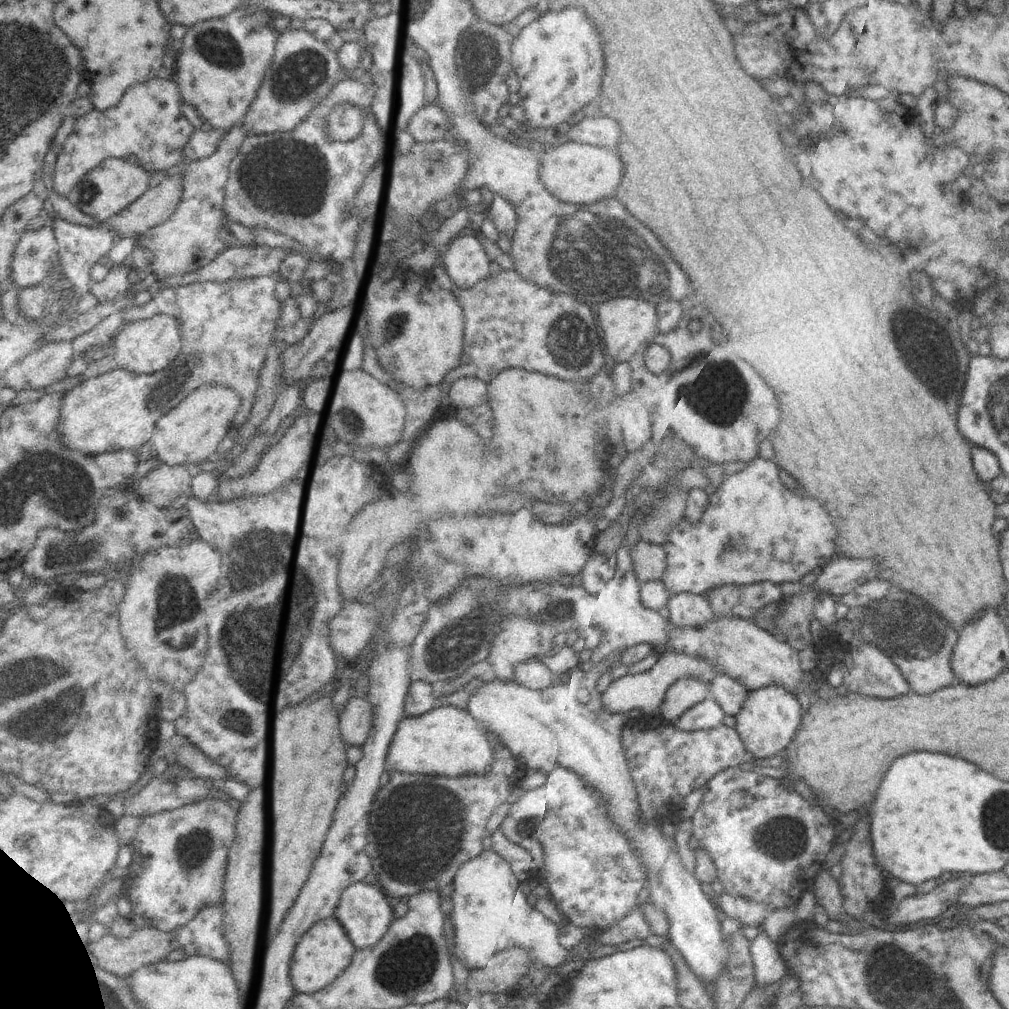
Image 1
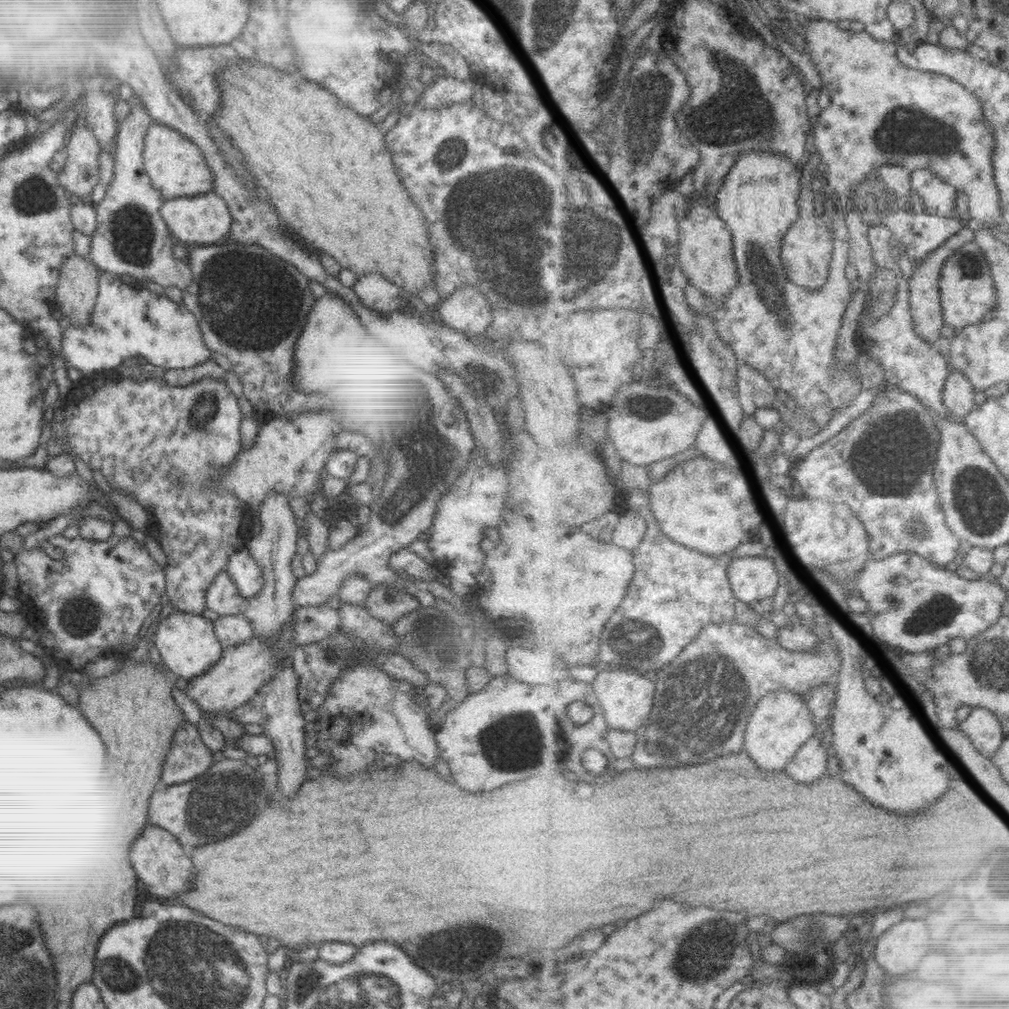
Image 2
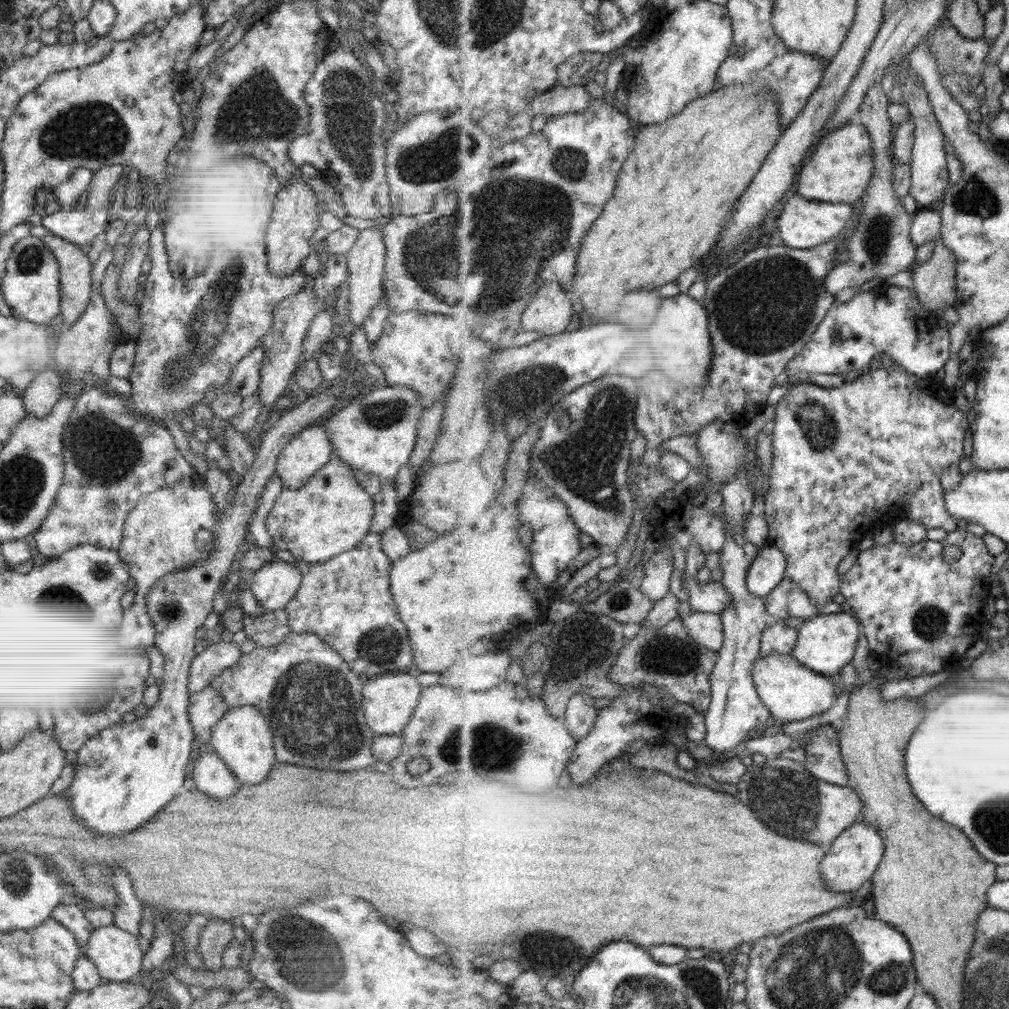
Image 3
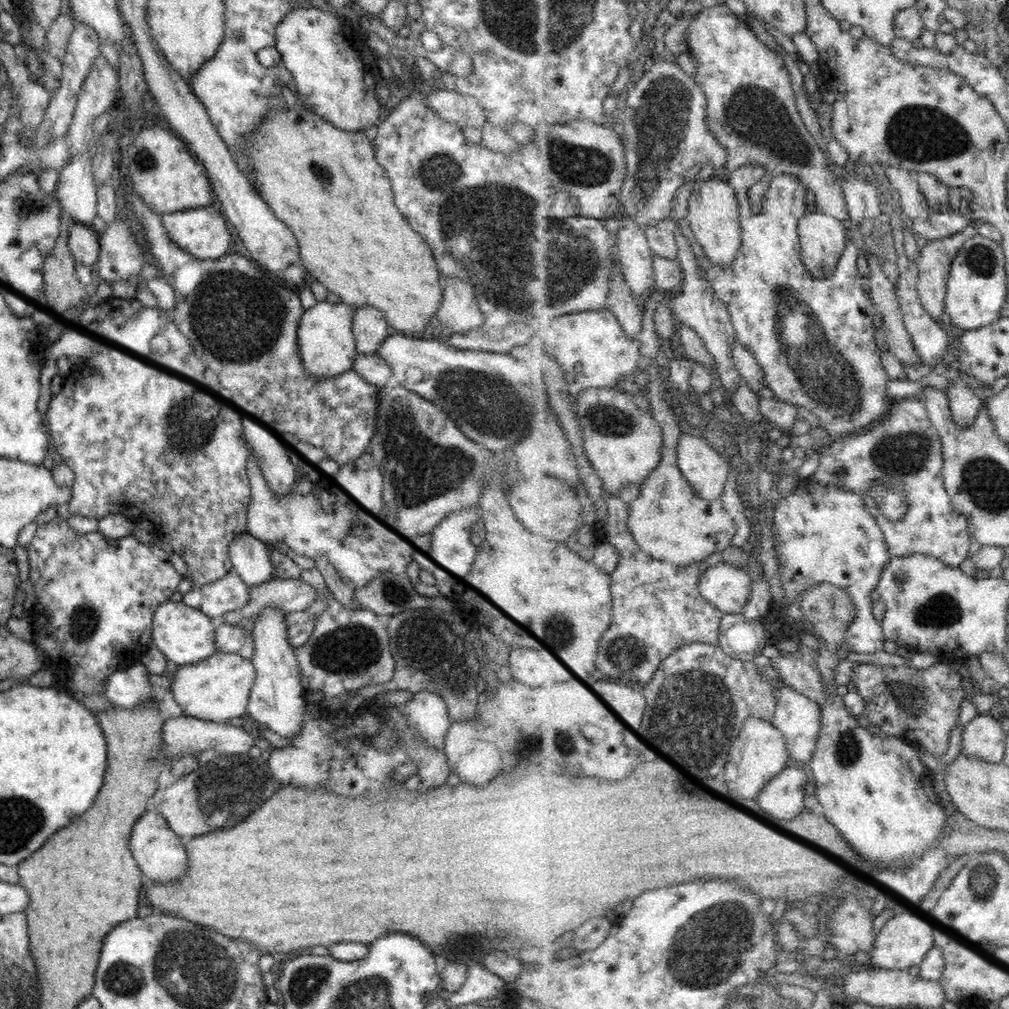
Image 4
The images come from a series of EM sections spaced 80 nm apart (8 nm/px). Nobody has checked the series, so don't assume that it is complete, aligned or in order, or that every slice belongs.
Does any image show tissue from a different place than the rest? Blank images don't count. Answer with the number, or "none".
none

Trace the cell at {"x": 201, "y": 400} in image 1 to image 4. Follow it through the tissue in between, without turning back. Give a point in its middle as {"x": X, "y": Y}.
{"x": 714, "y": 207}

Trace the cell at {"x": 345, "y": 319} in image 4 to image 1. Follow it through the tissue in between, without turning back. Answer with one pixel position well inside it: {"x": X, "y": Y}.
{"x": 446, "y": 741}

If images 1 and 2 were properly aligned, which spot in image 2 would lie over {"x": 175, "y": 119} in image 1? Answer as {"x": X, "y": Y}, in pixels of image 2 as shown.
{"x": 995, "y": 376}

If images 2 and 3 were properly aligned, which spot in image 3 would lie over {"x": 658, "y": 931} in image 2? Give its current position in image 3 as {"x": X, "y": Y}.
{"x": 355, "y": 934}

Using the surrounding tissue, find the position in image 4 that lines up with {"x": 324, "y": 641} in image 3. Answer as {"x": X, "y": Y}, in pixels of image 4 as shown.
{"x": 679, "y": 648}

